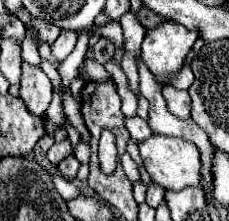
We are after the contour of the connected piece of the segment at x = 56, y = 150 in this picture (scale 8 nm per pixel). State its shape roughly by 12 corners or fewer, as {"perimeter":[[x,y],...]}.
{"perimeter":[[69,137],[55,141],[47,151],[53,165],[73,153]]}

